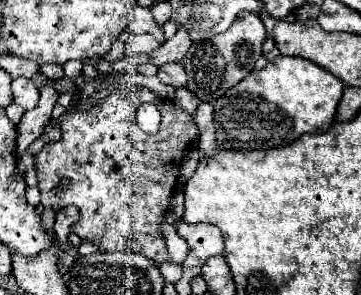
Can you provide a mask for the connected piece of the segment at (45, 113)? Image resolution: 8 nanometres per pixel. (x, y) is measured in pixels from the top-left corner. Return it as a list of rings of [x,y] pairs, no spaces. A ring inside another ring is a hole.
[[[53,80],[41,88],[41,98],[37,106],[23,114],[21,122],[17,124],[17,154],[23,154],[27,146],[37,140],[43,132],[43,126],[51,120],[51,110],[57,104],[57,90],[53,86]]]

